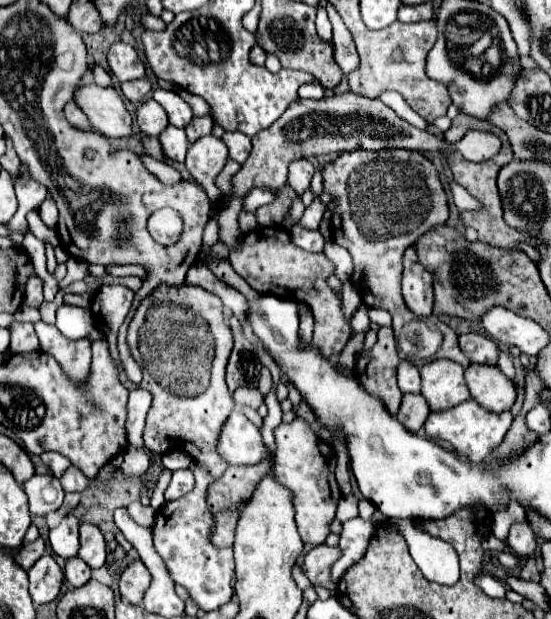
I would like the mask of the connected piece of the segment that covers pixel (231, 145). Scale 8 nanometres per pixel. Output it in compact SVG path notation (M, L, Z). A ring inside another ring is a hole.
M224 132L222 140L228 146L232 160L242 164L248 158L248 154L252 150L252 144L250 144L250 138L246 134L242 134L242 132Z

